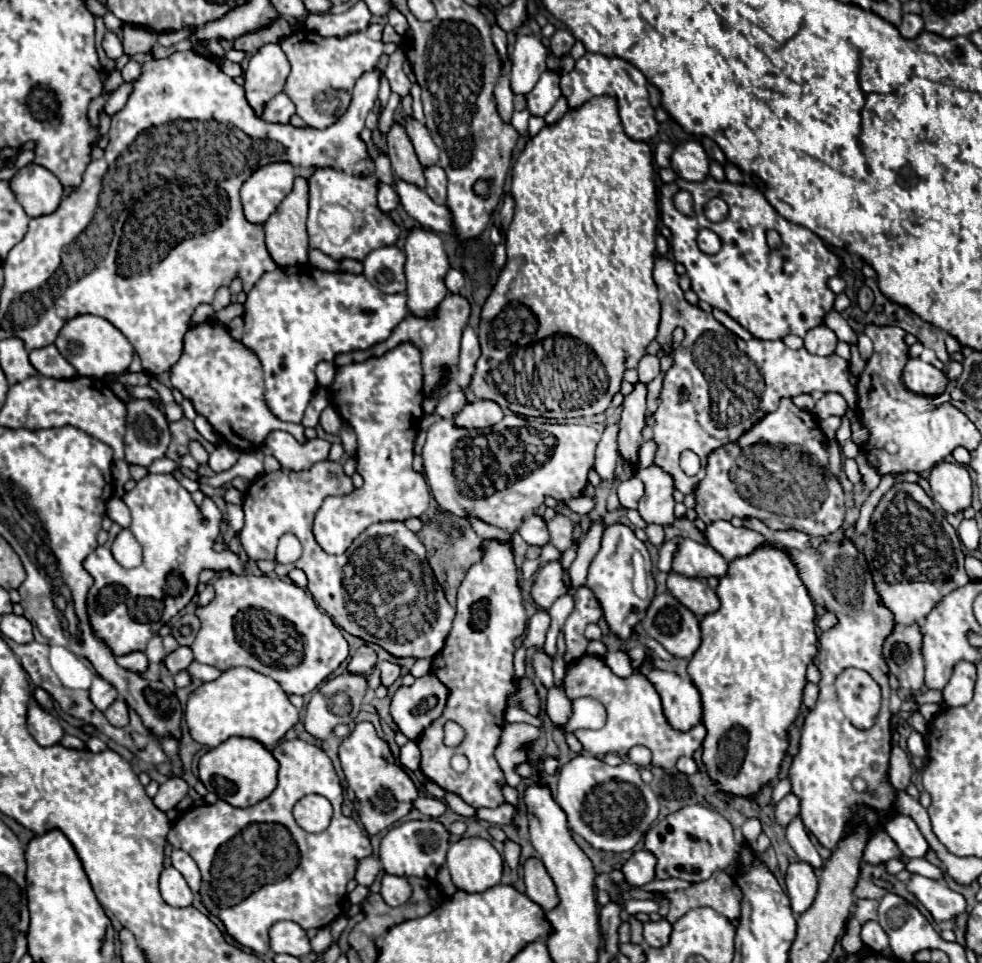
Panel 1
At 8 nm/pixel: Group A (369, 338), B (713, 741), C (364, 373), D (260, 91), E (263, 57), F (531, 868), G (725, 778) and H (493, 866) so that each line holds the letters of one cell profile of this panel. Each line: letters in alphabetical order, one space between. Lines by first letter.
A
B G
C
D E
F
H

